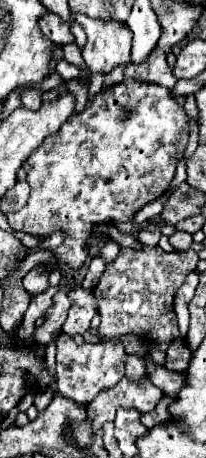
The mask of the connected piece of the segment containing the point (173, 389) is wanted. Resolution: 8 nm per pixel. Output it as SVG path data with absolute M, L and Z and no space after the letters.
M145 356L145 360L147 360L147 366L149 366L149 370L151 370L151 382L157 384L157 386L161 386L167 396L177 398L181 386L185 384L185 374L171 372L171 370L167 370L165 366L155 366L149 356Z

